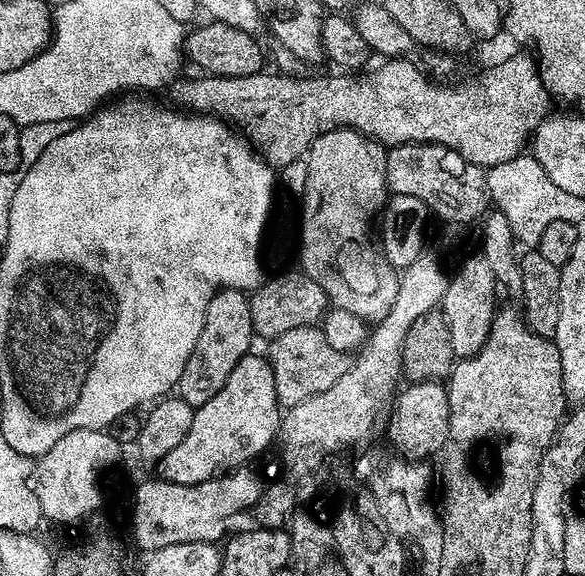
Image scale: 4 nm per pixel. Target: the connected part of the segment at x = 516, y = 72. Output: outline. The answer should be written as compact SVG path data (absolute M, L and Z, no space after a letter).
M519 52L523 54L515 54L512 58L507 58L504 62L499 62L496 66L491 66L484 72L480 78L475 78L472 82L463 82L460 86L438 86L422 69L418 70L413 63L407 62L406 57L393 58L384 61L383 67L376 74L371 74L368 78L355 78L359 76L339 76L343 78L287 78L286 73L274 72L275 74L267 74L268 72L260 72L258 74L250 74L249 76L237 76L236 78L217 78L214 76L198 76L199 78L180 77L171 83L169 93L176 107L183 112L194 112L199 116L214 116L228 124L230 124L246 141L252 150L272 168L282 168L300 161L306 155L307 150L313 144L313 140L319 134L323 134L326 130L336 128L346 128L349 130L360 130L363 134L368 134L371 138L383 143L384 146L390 148L392 146L404 146L410 142L432 142L438 146L444 146L450 150L456 150L461 156L465 156L465 160L469 160L473 164L484 168L490 167L506 167L511 164L515 158L524 153L525 147L530 143L535 129L544 122L548 117L547 109L553 105L553 99L548 94L545 84L539 78L539 67L536 59L530 53Z

